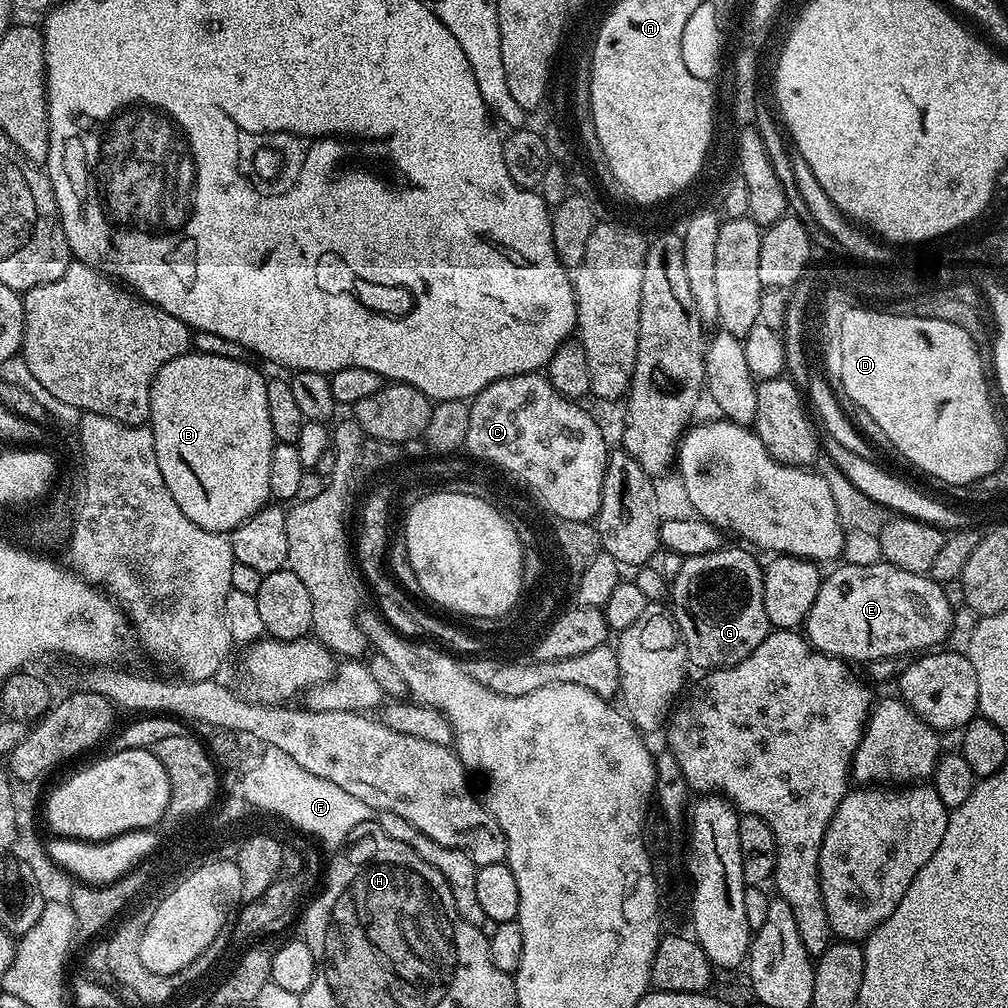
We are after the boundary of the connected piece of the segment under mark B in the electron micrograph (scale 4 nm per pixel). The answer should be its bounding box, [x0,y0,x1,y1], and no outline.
[148,350,278,534]

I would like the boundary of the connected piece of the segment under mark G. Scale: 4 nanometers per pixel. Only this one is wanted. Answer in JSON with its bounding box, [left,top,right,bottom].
[670,546,770,670]

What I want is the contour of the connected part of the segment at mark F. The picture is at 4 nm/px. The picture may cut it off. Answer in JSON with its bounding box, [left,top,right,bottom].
[248,747,373,845]

